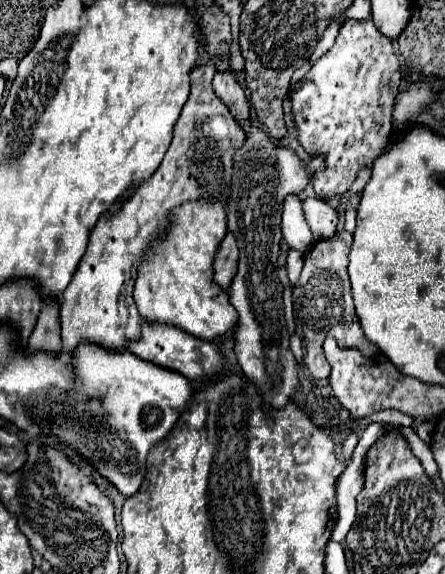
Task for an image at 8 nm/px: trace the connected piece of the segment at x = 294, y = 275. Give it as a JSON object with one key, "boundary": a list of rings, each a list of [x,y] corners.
{"boundary":[[[289,250],[287,270],[289,270],[289,280],[291,280],[291,284],[295,284],[295,282],[299,280],[301,268],[303,268],[303,256],[301,256],[297,250]]]}

